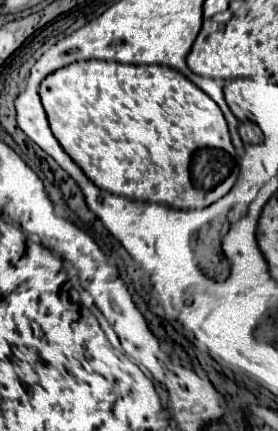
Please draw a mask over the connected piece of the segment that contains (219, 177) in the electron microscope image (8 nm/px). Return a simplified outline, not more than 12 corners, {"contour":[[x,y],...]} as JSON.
{"contour":[[163,65],[39,87],[99,189],[203,209],[239,177],[219,105]]}

